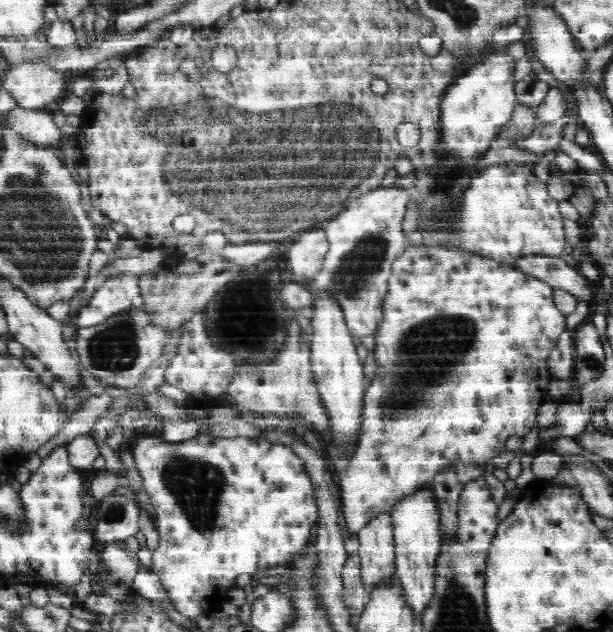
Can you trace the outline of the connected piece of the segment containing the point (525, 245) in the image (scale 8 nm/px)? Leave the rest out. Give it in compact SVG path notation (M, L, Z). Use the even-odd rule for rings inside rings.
M501 162L500 164L493 164L479 170L473 177L471 177L471 181L468 182L467 189L463 191L461 194L461 199L459 203L457 203L457 207L455 209L455 229L451 229L451 231L433 231L433 235L431 233L423 233L423 239L425 239L425 245L427 247L437 247L437 245L457 245L457 247L461 247L463 250L467 250L471 253L479 254L480 256L486 258L492 258L495 262L499 262L501 264L509 263L516 261L517 258L523 257L524 254L527 253L539 253L539 254L547 254L551 257L557 257L563 253L563 249L565 249L565 245L567 242L565 241L565 232L563 230L563 216L561 215L559 209L559 203L555 201L555 199L551 198L549 195L549 191L547 190L547 184L544 181L538 179L536 174L534 173L533 167L535 167L535 162L531 162L531 165L527 163L527 165L519 165L519 163L515 162Z

